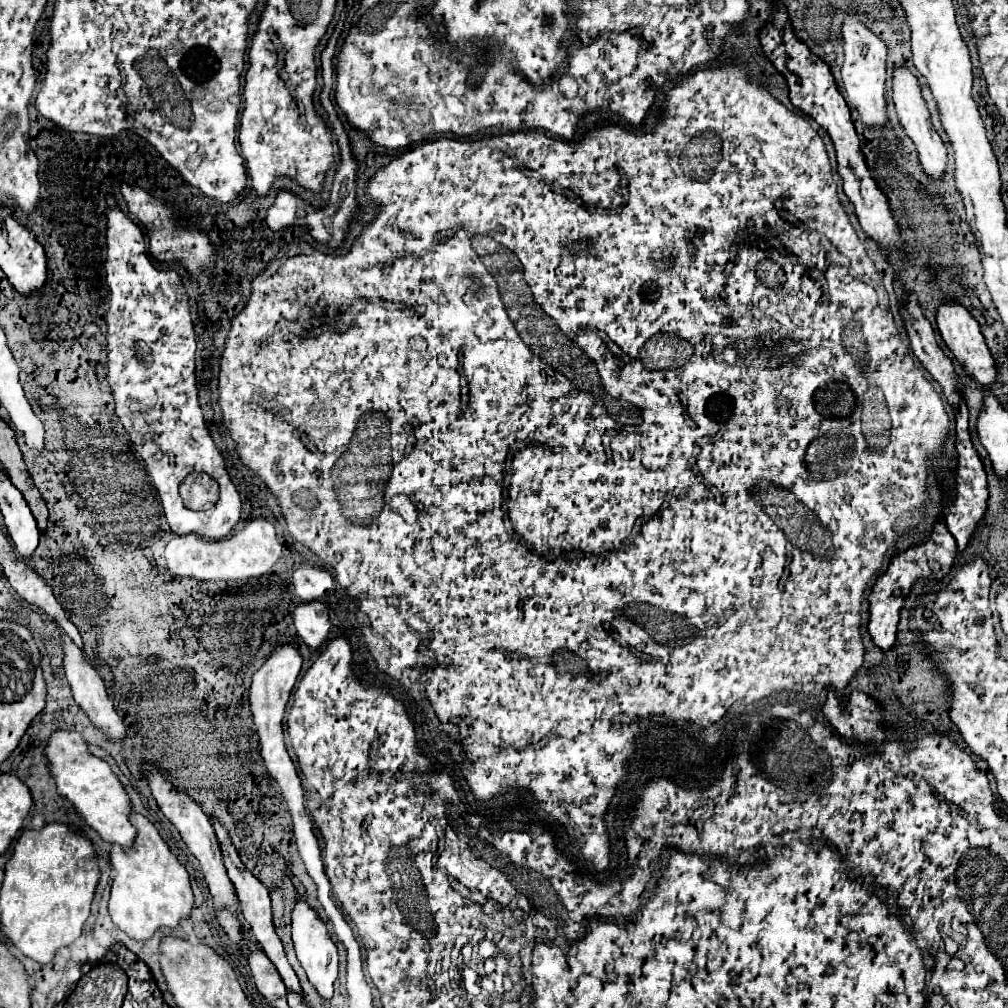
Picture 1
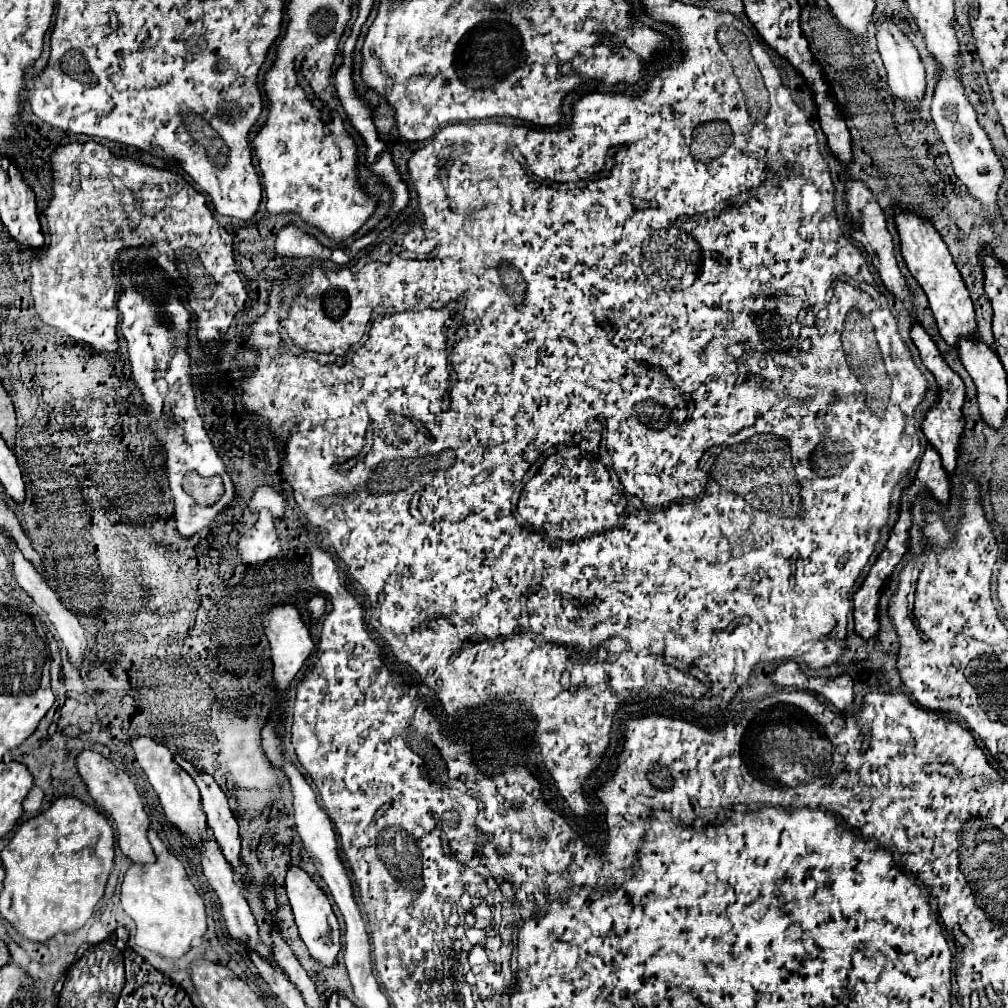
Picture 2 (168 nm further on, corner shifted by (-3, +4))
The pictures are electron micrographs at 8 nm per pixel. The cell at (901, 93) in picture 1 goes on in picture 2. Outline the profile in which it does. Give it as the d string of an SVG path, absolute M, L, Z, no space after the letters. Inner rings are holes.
M878 17L874 19L874 27L876 27L876 43L878 43L878 53L884 61L886 73L888 73L888 87L892 89L892 93L910 103L910 105L920 105L922 97L924 97L924 65L920 61L920 55L916 51L916 47L912 45L912 41L902 33L902 29L890 21L890 17Z

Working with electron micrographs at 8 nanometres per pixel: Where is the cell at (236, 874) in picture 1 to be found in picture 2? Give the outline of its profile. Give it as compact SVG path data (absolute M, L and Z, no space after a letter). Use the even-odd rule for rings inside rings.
M178 755L178 757L176 757L176 763L178 763L184 771L188 771L188 773L192 775L194 783L198 785L200 797L202 797L202 809L204 809L204 813L206 813L206 817L208 817L206 823L208 823L208 827L212 829L212 835L216 837L216 841L218 841L224 857L232 863L232 867L234 867L240 875L244 875L246 869L244 869L244 865L242 865L242 861L240 861L238 823L236 823L236 819L234 819L234 815L232 815L232 811L230 811L230 807L228 807L228 799L226 799L224 791L220 789L220 785L216 783L216 779L214 779L210 773L198 769L198 767L192 765L190 761L186 761L184 757Z

